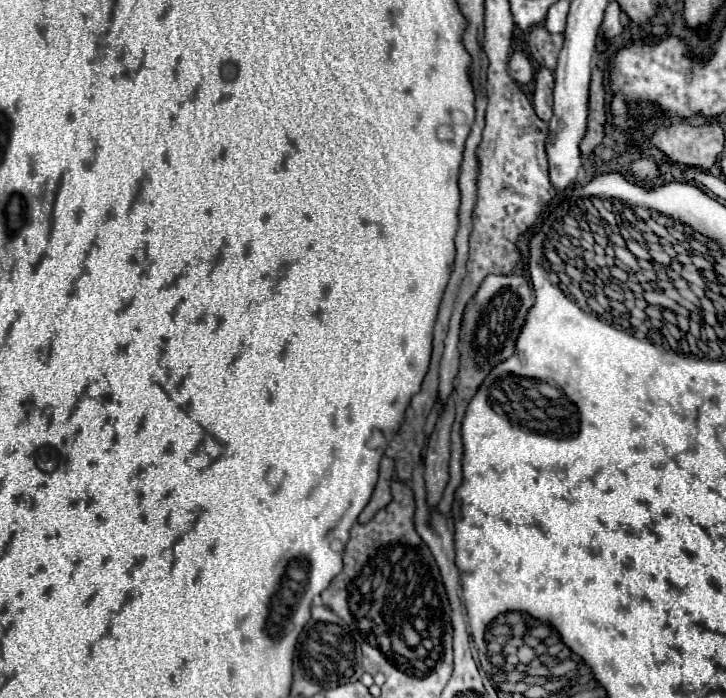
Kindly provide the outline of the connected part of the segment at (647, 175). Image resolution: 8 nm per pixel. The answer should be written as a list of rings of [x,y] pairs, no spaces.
[[[638,158],[638,160],[634,160],[630,164],[630,172],[640,182],[648,182],[652,178],[660,178],[662,176],[658,164],[654,160],[650,160],[650,158]]]

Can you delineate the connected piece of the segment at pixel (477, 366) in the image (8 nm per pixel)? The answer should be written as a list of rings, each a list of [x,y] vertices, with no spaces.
[[[490,274],[484,278],[484,282],[480,284],[478,292],[474,294],[474,298],[466,304],[464,310],[464,318],[462,318],[462,330],[460,330],[460,374],[458,374],[458,386],[456,386],[456,420],[452,426],[452,442],[450,442],[450,450],[452,450],[452,458],[450,458],[450,480],[448,486],[444,490],[444,498],[438,504],[438,510],[442,514],[450,514],[452,510],[452,502],[454,502],[454,492],[462,482],[462,418],[464,418],[464,410],[470,404],[470,400],[474,398],[474,394],[478,392],[480,384],[484,382],[484,378],[490,374],[490,370],[498,364],[502,364],[504,360],[508,360],[514,352],[516,352],[516,340],[526,324],[526,314],[528,310],[534,306],[534,290],[530,288],[528,280],[520,274],[512,274],[512,276],[498,276],[498,274]]]

